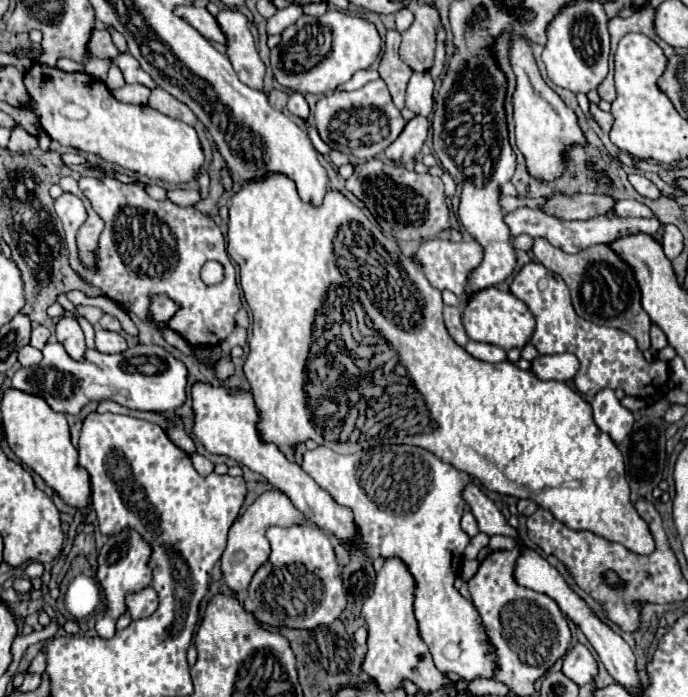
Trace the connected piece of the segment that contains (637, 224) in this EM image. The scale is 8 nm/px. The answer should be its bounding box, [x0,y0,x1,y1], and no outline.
[506,207,660,253]

